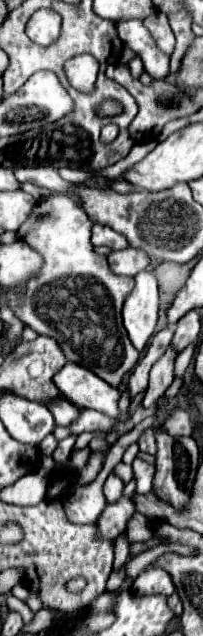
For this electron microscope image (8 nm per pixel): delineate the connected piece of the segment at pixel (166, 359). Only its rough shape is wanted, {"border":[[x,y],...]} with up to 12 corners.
{"border":[[178,352],[166,354],[150,370],[150,386],[142,400],[152,406],[172,384]]}

